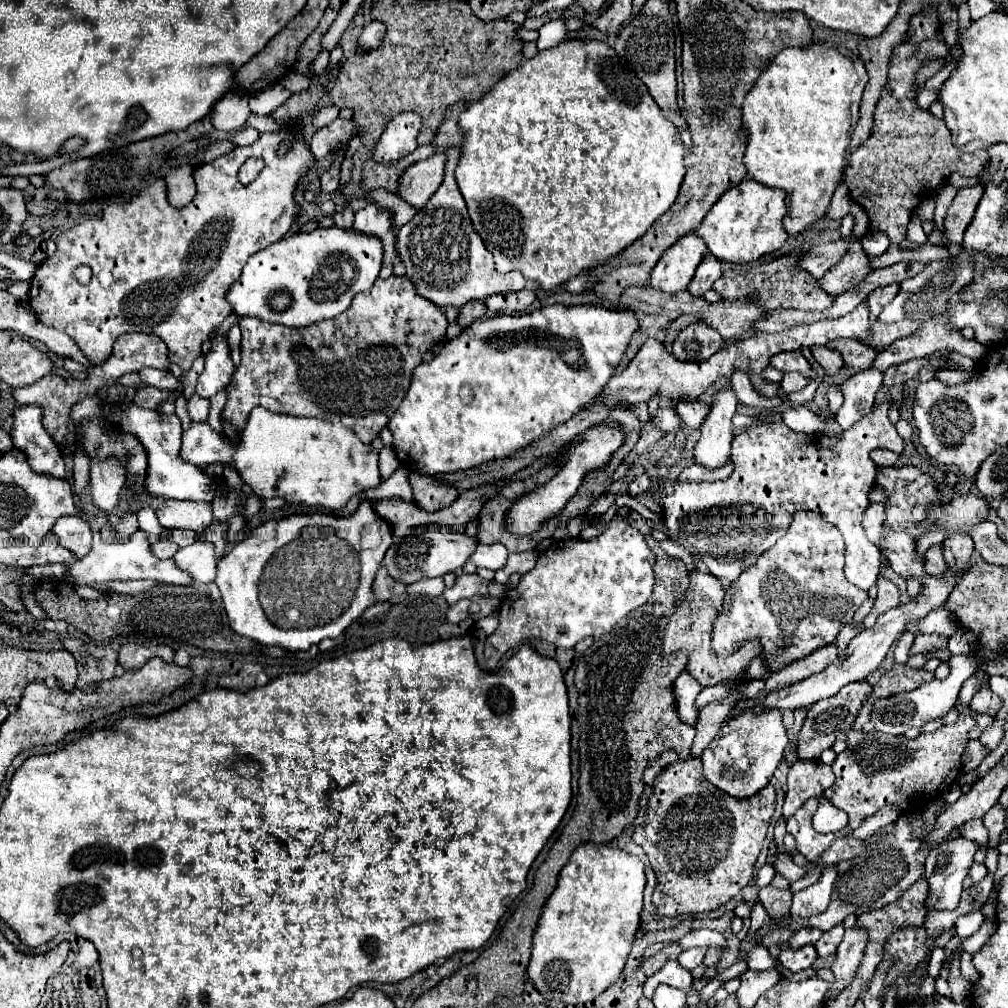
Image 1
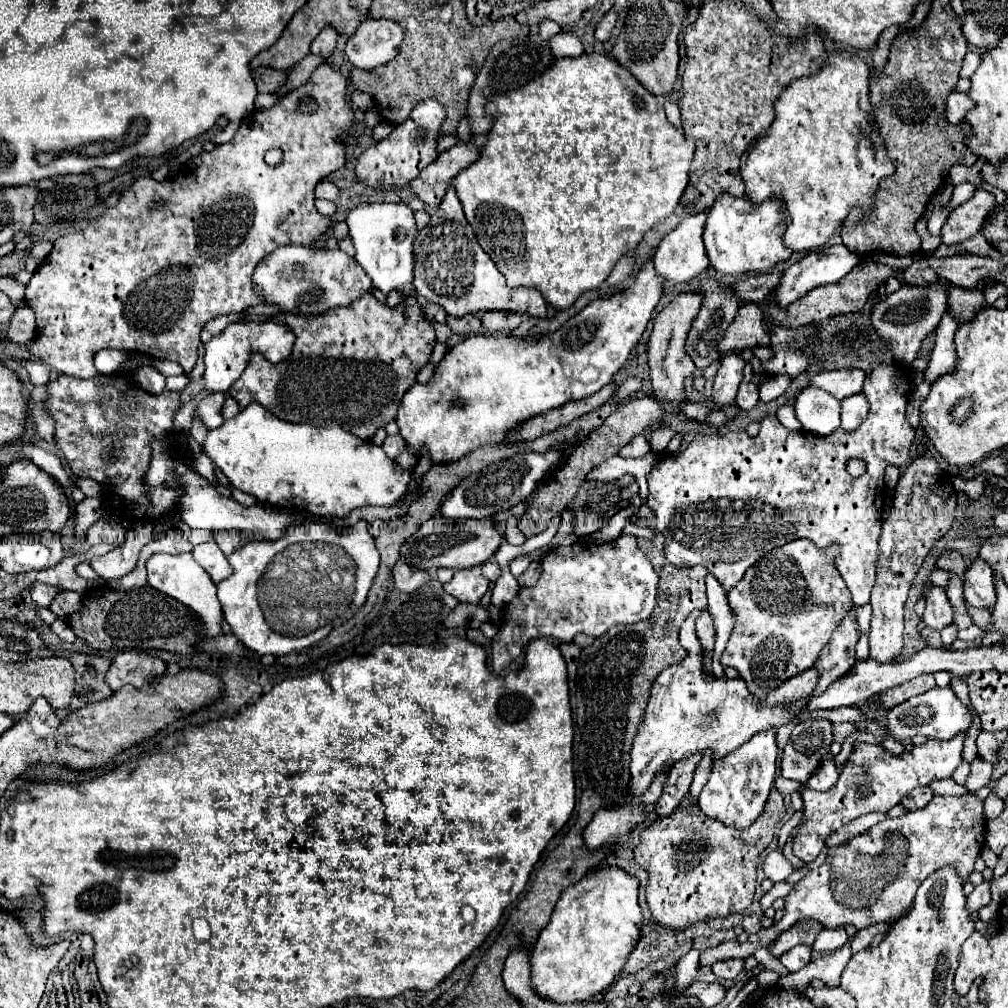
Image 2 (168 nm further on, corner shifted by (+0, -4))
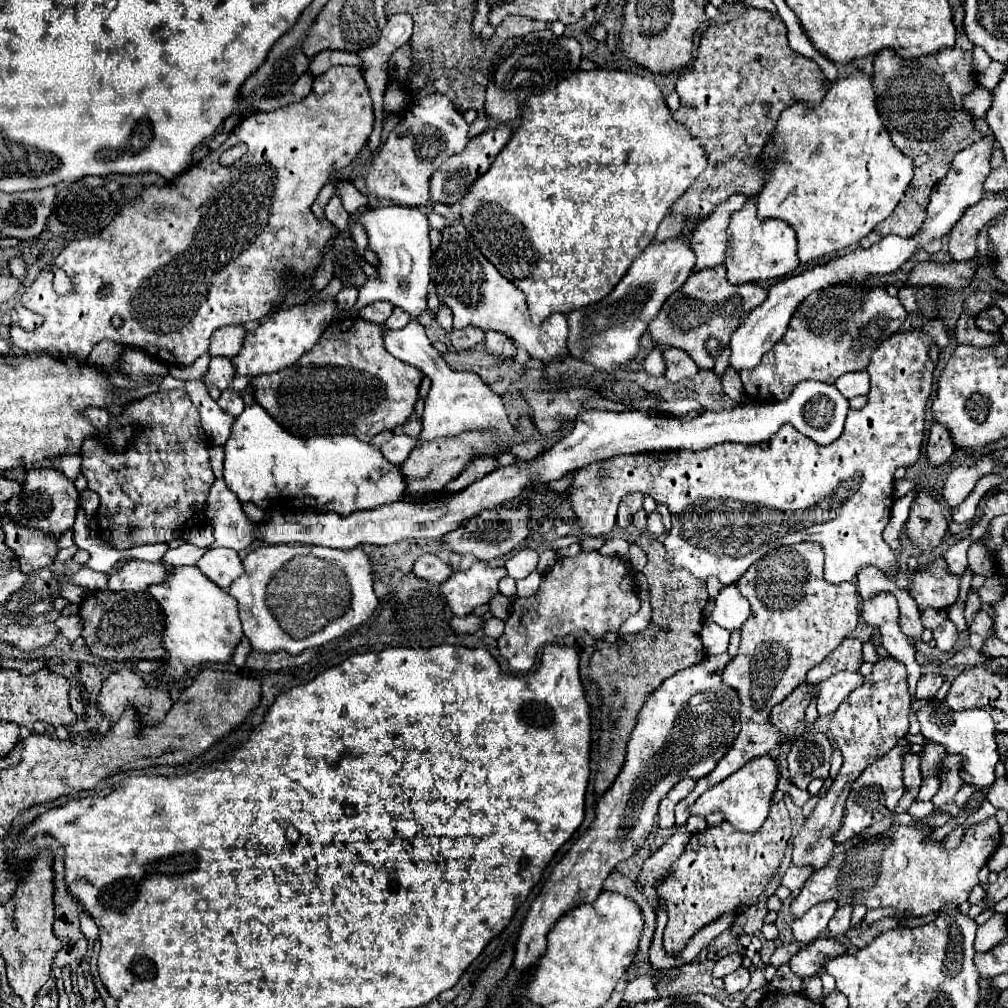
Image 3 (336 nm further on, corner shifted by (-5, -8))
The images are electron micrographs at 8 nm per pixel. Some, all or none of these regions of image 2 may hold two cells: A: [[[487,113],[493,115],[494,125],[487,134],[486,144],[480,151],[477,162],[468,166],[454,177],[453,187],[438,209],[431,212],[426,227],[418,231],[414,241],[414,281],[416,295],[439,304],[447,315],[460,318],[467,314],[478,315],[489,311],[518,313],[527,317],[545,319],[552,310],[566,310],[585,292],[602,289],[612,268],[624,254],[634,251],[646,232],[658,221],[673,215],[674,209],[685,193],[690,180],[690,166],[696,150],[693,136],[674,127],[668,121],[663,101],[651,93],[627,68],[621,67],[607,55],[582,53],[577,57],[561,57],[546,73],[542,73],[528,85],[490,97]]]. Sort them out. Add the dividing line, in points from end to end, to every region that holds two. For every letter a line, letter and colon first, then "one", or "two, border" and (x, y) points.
A: two, border (453, 186), (477, 243), (505, 278), (506, 284), (533, 287), (550, 309)

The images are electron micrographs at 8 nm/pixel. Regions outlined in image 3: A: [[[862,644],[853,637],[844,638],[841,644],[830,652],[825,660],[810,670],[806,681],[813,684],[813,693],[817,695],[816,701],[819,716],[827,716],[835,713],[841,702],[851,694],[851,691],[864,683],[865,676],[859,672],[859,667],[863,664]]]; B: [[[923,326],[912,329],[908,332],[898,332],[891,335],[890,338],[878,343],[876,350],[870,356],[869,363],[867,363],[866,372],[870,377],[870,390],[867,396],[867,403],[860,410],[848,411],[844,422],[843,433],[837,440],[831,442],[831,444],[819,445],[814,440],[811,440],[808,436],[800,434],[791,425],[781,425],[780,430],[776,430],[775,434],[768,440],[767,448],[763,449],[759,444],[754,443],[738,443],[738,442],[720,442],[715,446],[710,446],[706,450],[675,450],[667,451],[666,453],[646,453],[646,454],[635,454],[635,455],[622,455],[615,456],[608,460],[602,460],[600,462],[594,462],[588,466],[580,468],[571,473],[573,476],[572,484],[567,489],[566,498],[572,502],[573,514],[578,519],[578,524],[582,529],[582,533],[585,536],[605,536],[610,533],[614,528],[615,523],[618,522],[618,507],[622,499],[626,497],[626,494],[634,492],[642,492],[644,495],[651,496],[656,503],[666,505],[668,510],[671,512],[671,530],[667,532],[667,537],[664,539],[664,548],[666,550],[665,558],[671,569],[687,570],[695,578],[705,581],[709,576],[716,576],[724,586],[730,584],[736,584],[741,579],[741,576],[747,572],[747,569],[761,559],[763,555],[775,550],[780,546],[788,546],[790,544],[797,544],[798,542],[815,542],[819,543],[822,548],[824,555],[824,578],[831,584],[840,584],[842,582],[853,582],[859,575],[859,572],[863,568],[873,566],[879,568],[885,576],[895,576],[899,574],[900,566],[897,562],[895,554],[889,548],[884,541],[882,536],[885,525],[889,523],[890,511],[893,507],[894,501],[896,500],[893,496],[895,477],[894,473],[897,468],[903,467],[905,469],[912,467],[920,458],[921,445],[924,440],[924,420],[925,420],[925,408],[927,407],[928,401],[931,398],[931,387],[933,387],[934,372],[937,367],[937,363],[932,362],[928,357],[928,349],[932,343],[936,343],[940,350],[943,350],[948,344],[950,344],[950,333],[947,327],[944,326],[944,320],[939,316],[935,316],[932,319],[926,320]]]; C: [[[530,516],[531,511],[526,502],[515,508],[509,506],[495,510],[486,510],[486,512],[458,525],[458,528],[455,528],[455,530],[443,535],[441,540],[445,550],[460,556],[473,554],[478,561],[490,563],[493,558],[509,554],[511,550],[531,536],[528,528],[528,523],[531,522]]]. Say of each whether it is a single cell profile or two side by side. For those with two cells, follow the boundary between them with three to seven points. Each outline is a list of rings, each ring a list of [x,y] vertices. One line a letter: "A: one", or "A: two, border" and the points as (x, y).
A: two, border (858, 671), (838, 671), (813, 684)
B: one
C: one

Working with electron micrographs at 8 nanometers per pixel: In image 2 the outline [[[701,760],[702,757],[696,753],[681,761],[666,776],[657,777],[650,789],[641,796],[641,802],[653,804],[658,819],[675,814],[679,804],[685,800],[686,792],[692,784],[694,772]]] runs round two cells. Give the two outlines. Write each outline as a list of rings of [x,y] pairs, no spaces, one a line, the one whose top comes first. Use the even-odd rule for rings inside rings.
[[[696,753],[686,758],[685,761],[681,761],[675,769],[670,770],[670,773],[666,775],[661,796],[654,805],[658,819],[675,814],[679,804],[685,800],[686,792],[692,784],[694,772],[701,760],[702,757]]]
[[[666,776],[657,777],[657,779],[653,781],[653,785],[651,785],[650,789],[641,796],[641,802],[655,805],[655,802],[658,802],[661,796],[665,780]]]

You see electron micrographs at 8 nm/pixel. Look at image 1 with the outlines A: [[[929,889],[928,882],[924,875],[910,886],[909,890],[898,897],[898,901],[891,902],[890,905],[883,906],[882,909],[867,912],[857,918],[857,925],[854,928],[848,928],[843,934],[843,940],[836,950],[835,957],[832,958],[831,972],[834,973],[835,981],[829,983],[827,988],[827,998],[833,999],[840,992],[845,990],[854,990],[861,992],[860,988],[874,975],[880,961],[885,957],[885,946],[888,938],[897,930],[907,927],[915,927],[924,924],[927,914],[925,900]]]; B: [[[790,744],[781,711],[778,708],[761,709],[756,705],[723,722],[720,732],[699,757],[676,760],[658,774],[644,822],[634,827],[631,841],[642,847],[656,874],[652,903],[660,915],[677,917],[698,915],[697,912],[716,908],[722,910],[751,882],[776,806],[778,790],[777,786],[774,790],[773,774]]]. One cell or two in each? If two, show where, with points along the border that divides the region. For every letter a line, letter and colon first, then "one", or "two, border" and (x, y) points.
A: two, border (857, 925), (863, 926), (868, 932), (868, 936), (862, 957), (849, 983), (850, 985)
B: two, border (699, 757), (703, 777), (729, 795), (746, 797), (758, 791), (769, 781), (771, 782)

